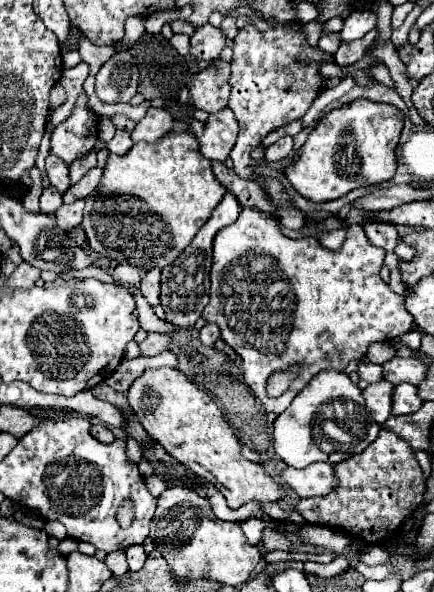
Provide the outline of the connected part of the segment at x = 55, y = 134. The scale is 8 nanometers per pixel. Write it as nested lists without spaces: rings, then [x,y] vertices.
[[[77,102],[71,116],[51,132],[51,154],[71,164],[93,150],[95,142],[97,122],[87,114],[85,102]]]

